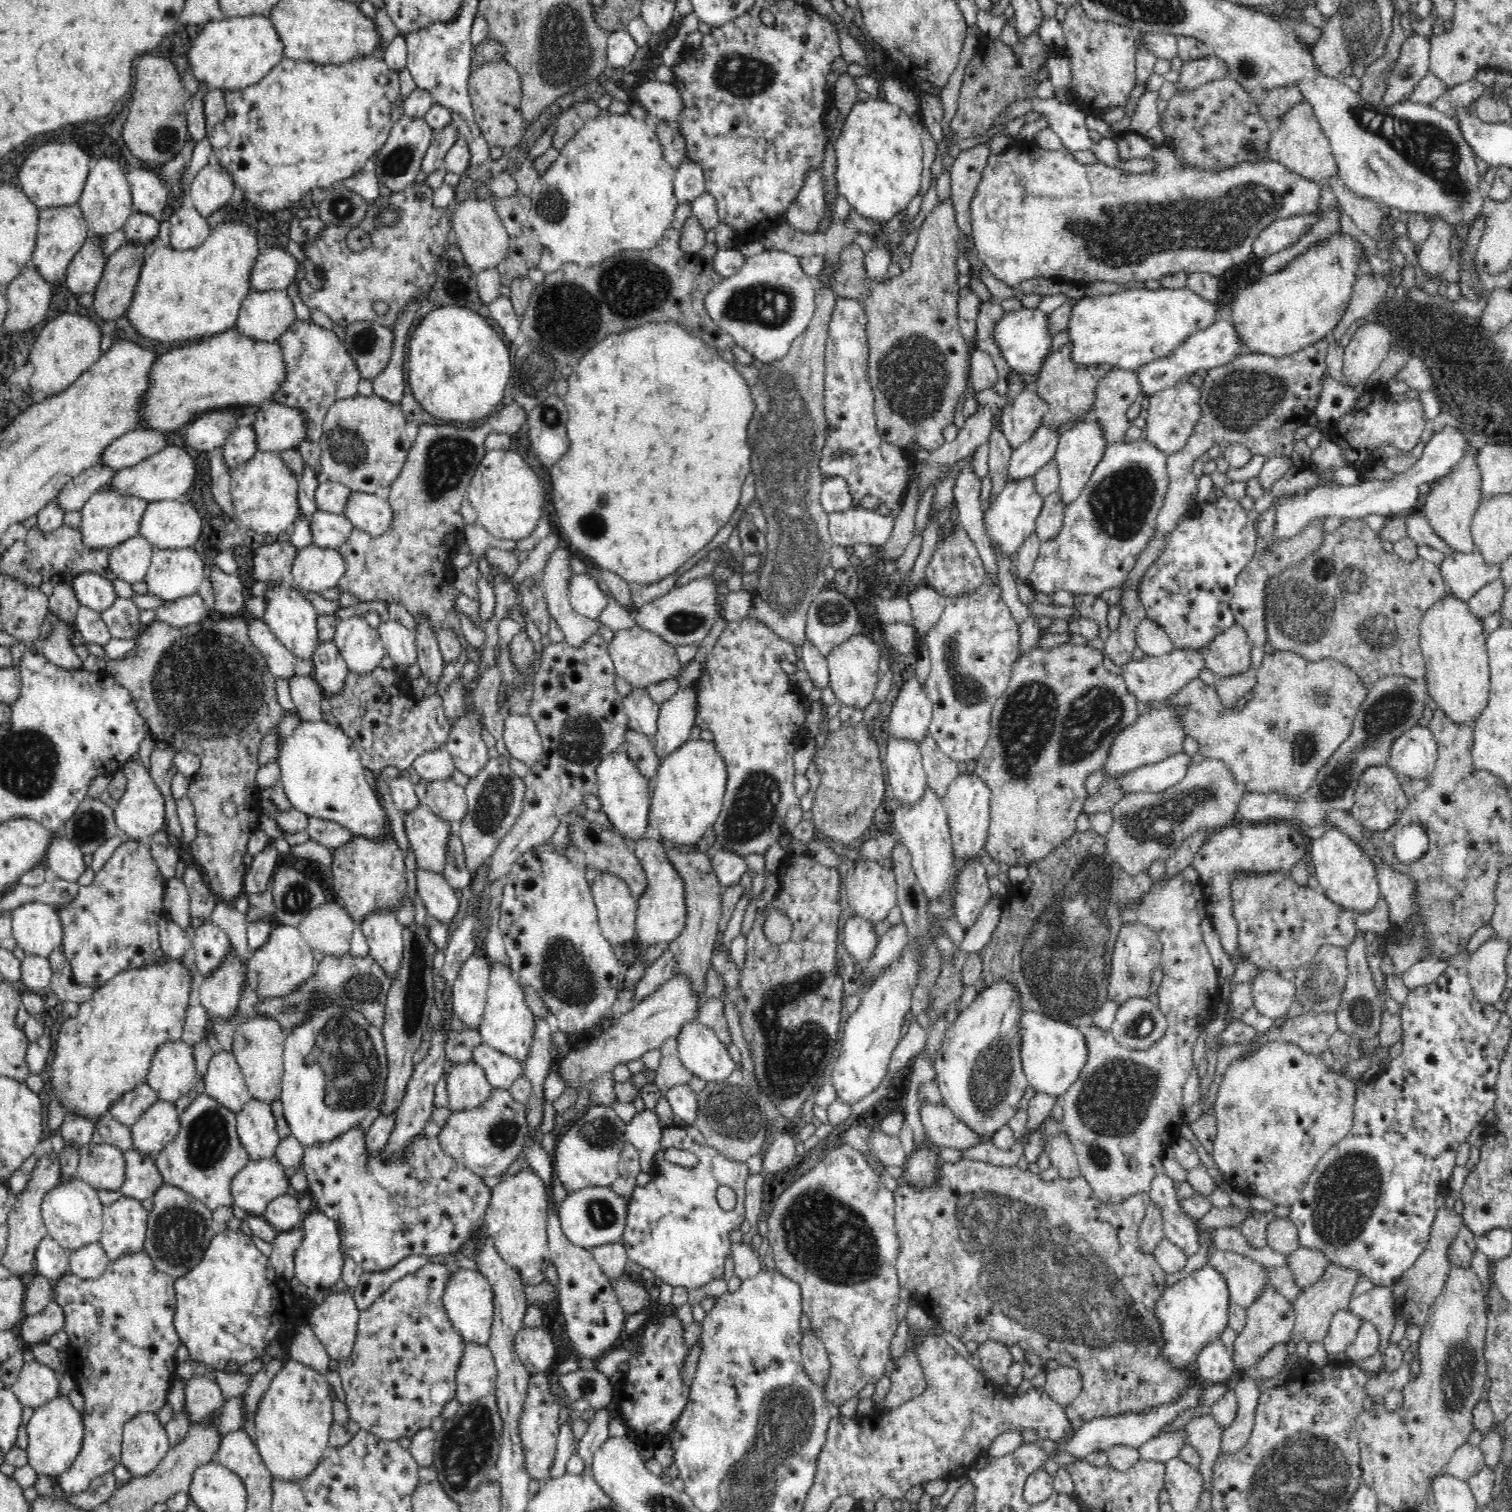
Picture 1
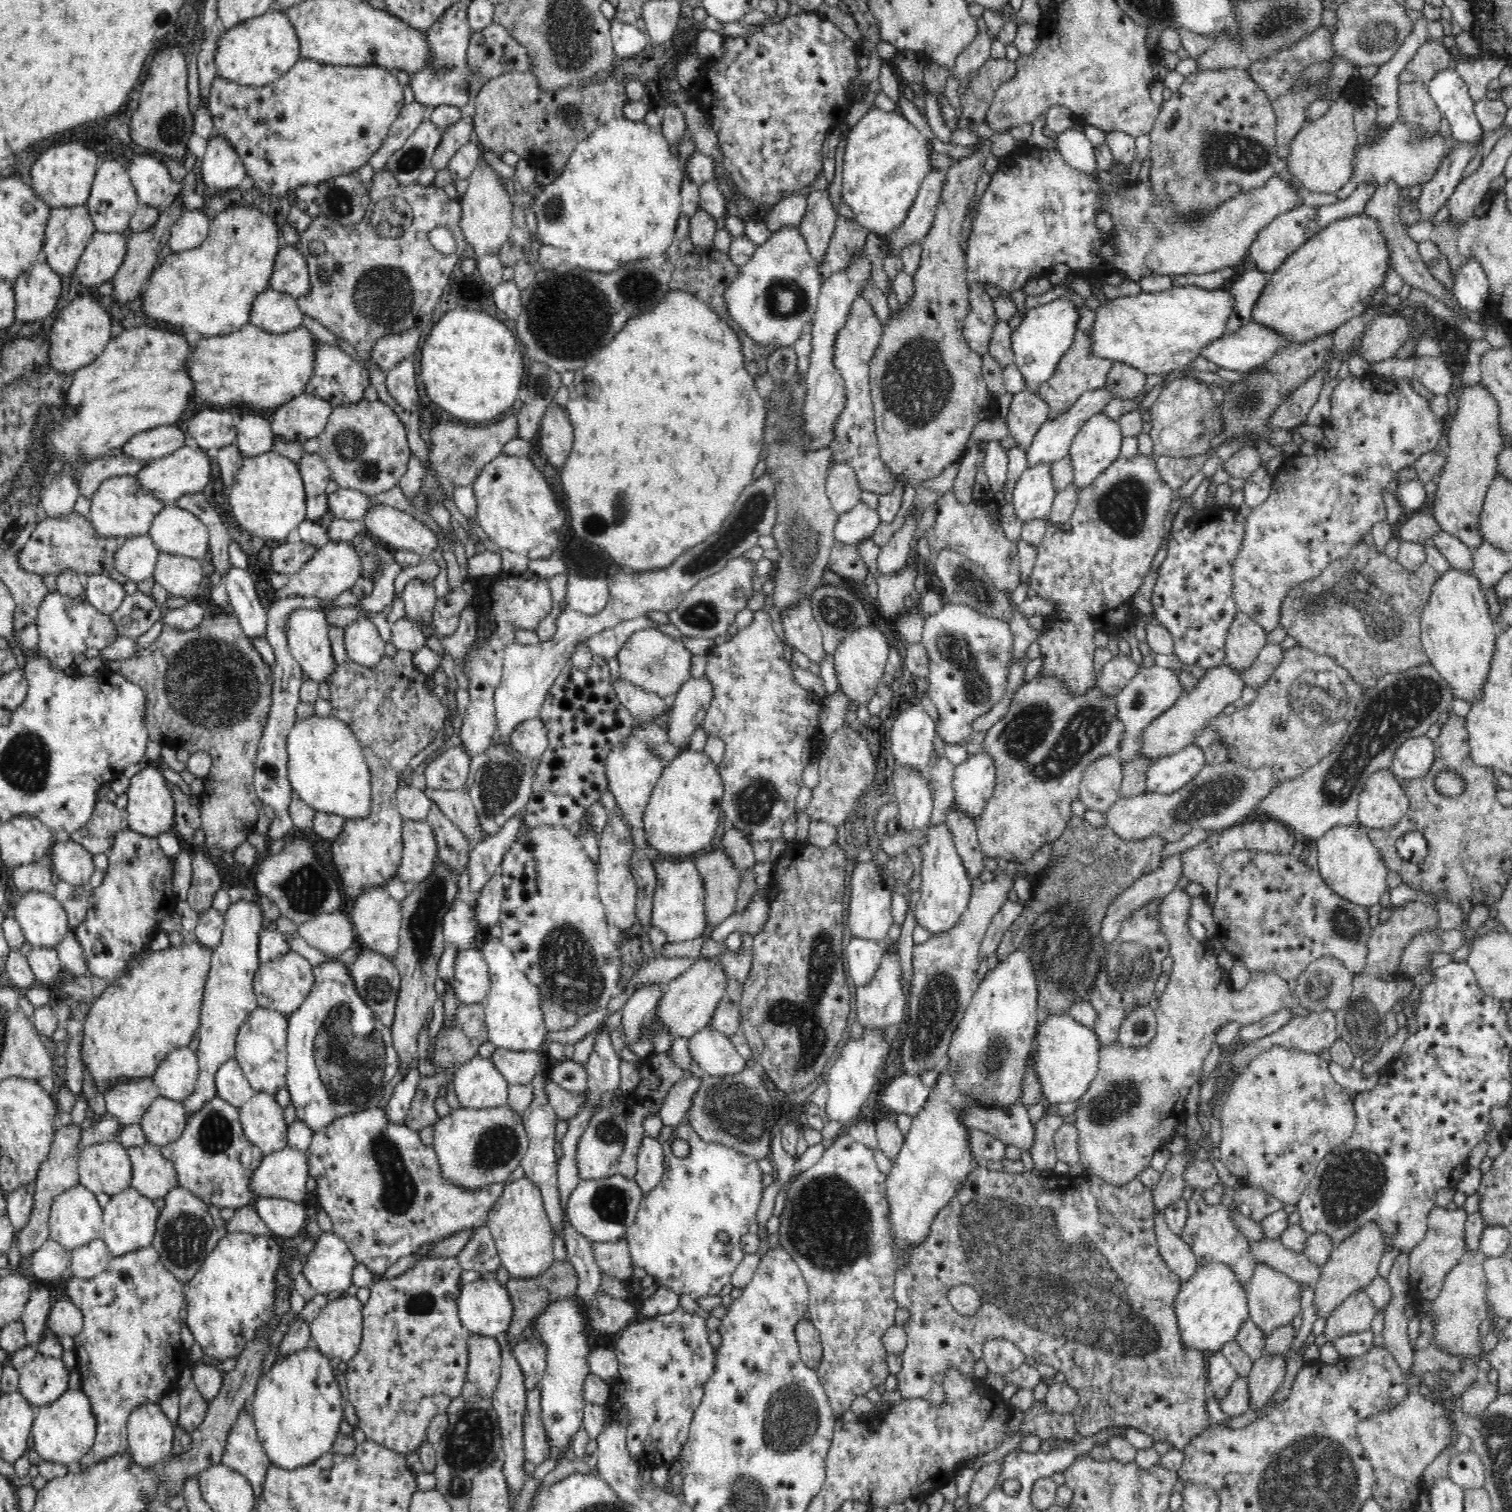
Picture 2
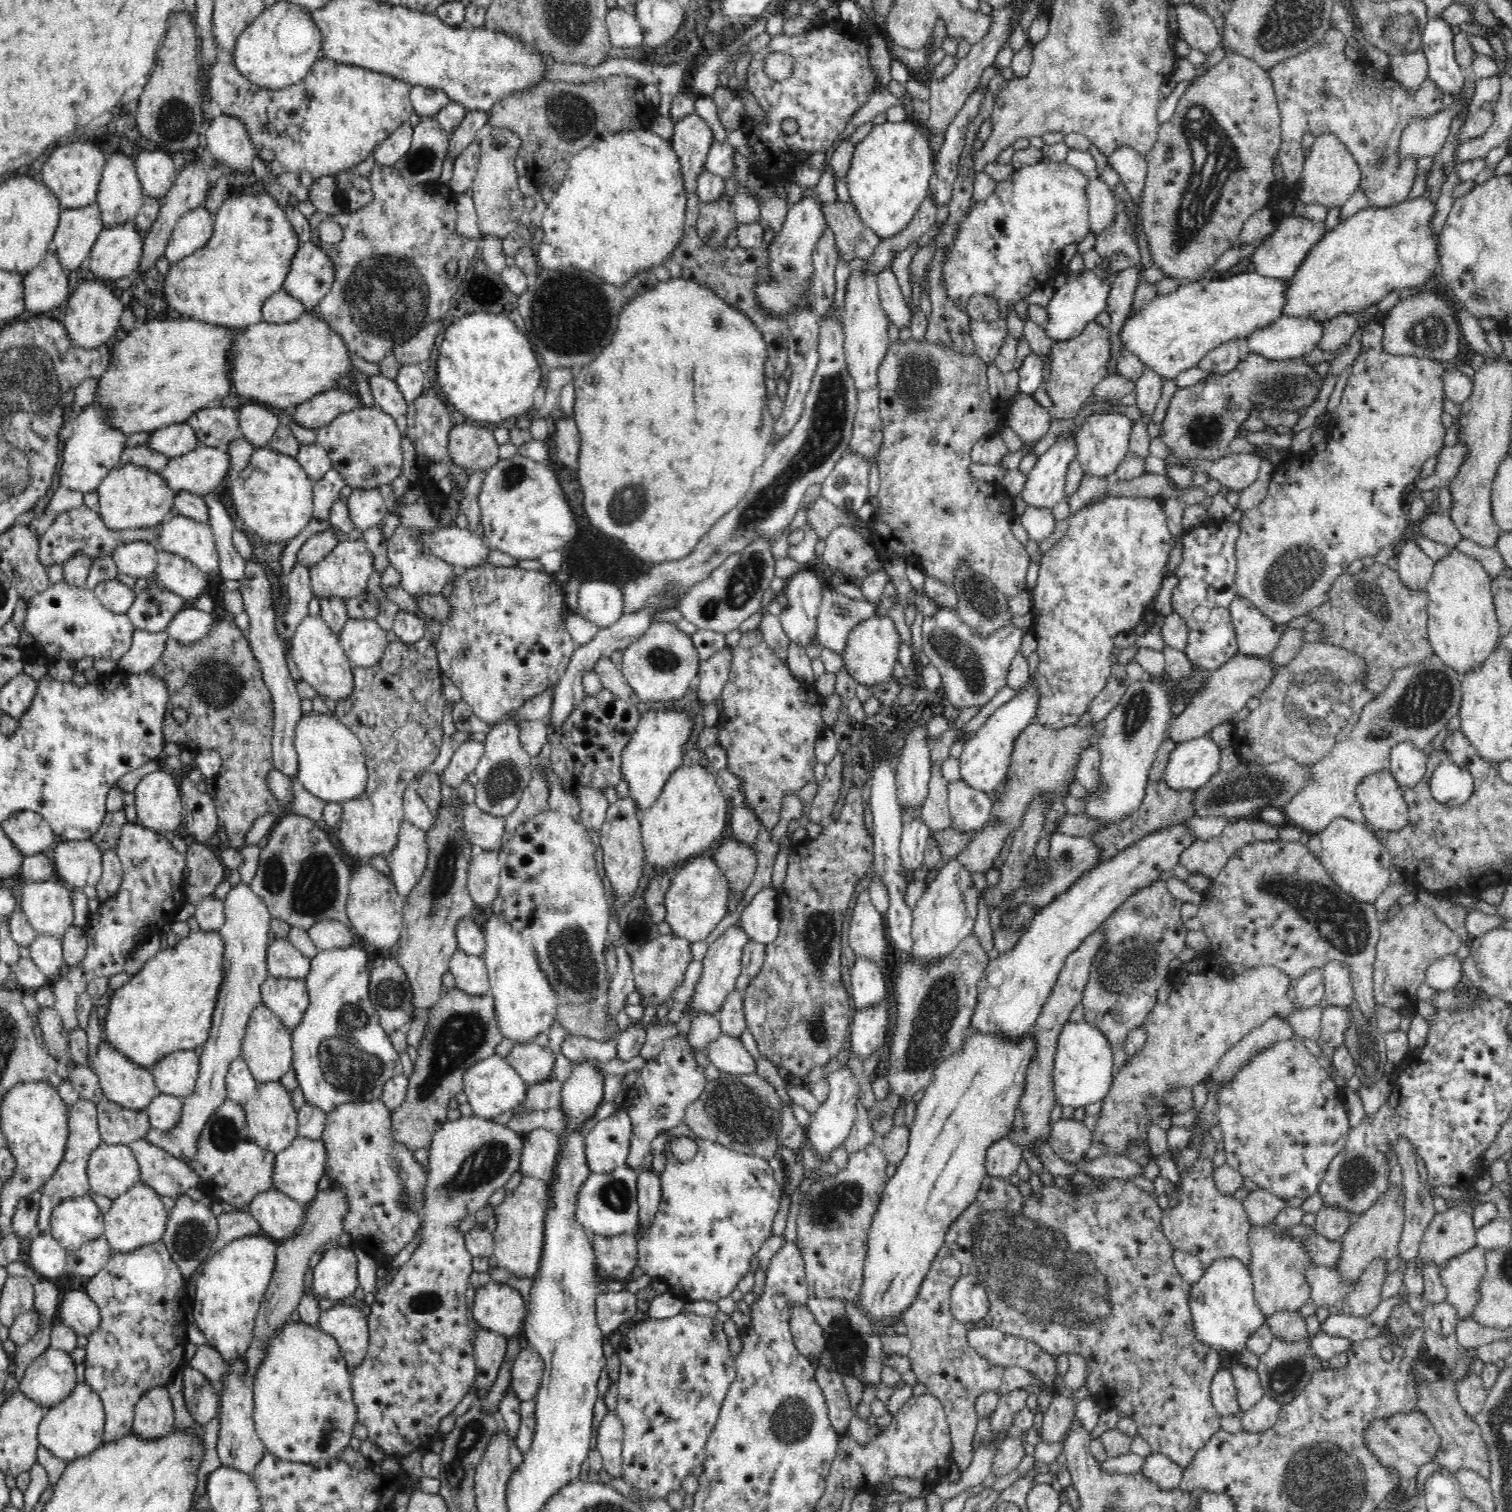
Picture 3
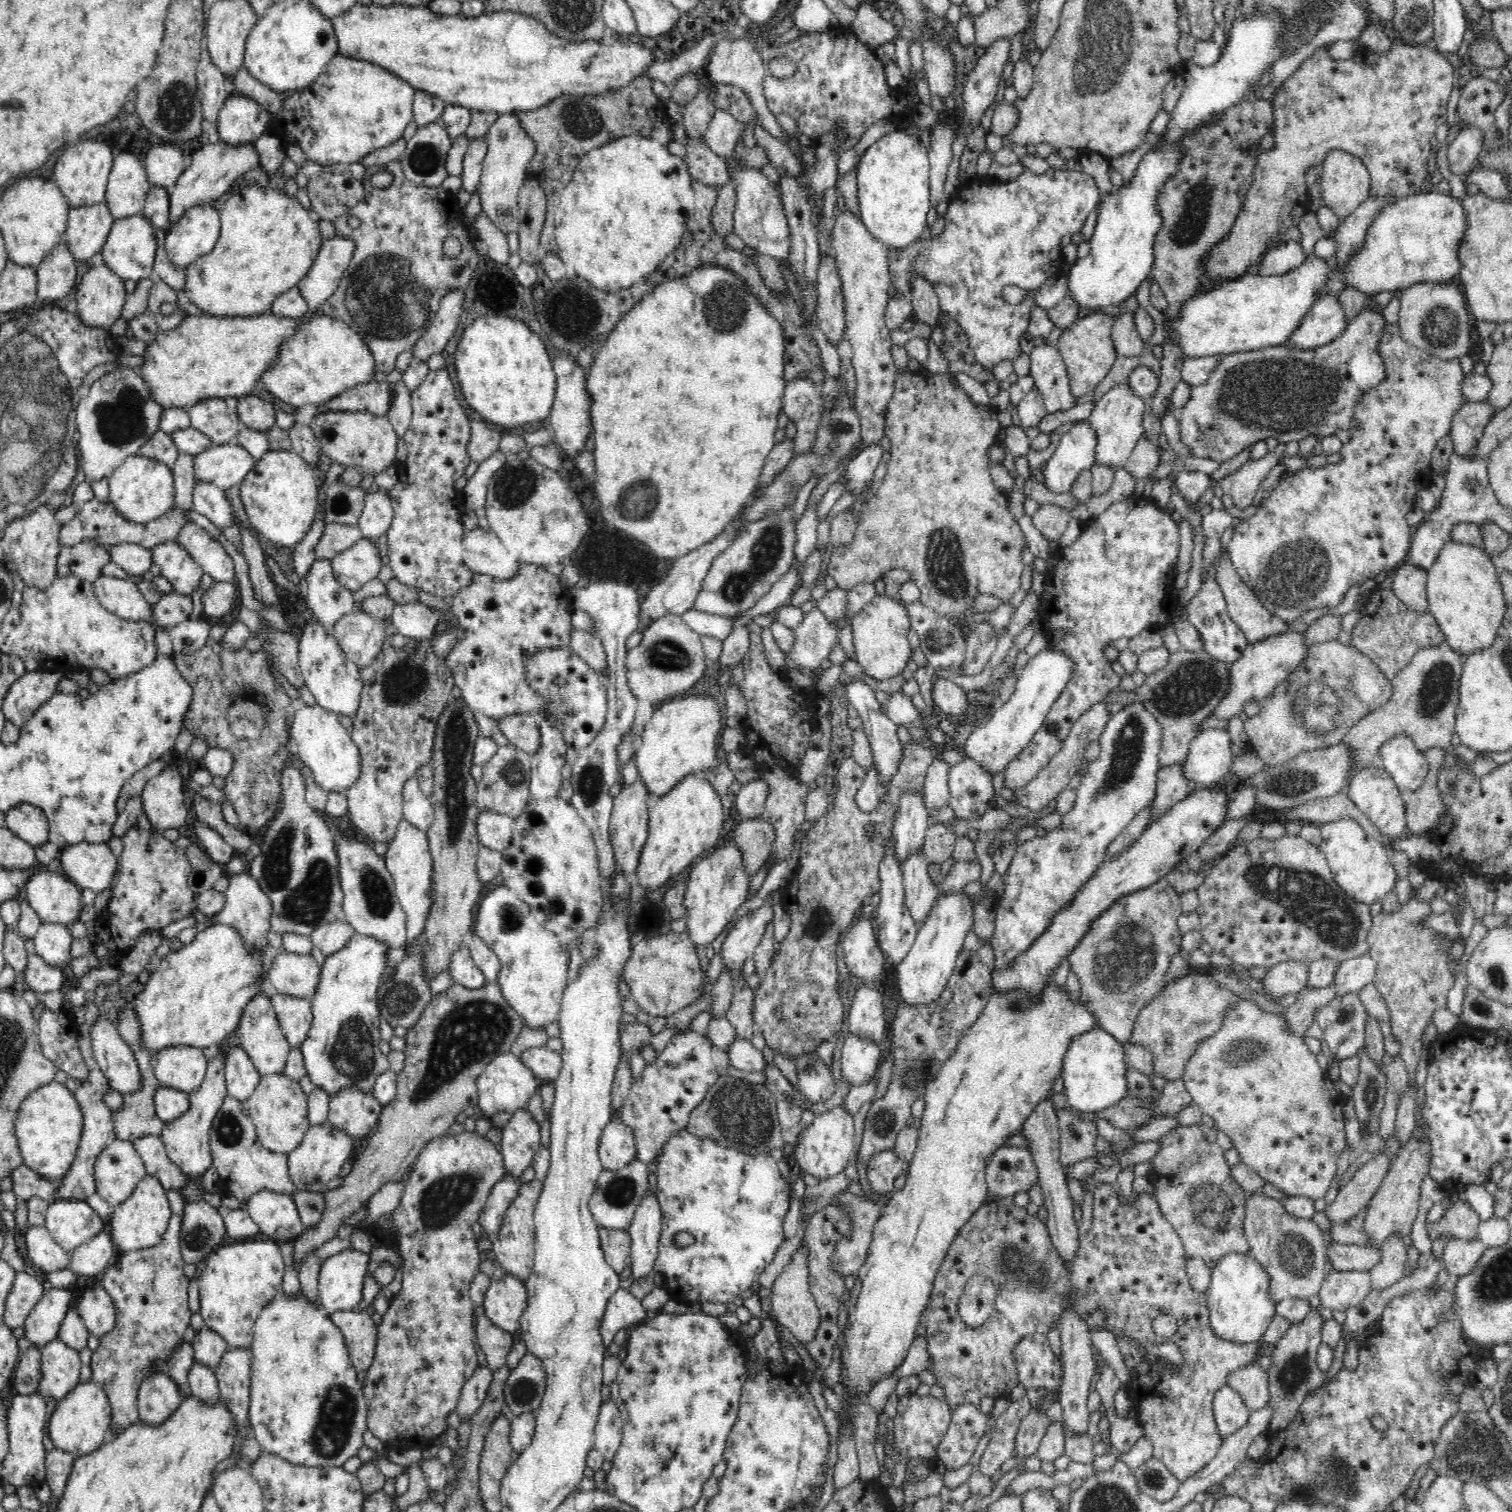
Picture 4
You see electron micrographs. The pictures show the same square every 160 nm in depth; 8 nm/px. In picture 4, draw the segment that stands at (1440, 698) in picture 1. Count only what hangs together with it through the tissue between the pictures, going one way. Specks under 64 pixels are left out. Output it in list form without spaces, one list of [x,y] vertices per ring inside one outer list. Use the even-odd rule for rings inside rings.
[[[1448,541],[1427,571],[1429,613],[1438,621],[1446,646],[1464,658],[1489,649],[1497,640],[1506,610],[1502,585],[1484,548]]]

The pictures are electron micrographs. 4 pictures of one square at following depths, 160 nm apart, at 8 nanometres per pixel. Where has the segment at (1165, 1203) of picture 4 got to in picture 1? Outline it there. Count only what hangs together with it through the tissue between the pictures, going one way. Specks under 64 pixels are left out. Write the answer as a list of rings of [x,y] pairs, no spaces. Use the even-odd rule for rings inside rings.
[[[1208,1248],[1208,1265],[1222,1273],[1231,1302],[1248,1308],[1260,1298],[1264,1292],[1267,1273],[1261,1264],[1252,1261],[1232,1250]]]

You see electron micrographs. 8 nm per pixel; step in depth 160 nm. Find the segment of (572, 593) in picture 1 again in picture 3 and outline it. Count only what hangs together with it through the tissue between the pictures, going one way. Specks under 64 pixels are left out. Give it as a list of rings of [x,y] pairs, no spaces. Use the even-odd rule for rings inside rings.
[[[584,582],[577,596],[576,611],[599,629],[610,627],[622,616],[622,592],[619,586],[606,582]]]

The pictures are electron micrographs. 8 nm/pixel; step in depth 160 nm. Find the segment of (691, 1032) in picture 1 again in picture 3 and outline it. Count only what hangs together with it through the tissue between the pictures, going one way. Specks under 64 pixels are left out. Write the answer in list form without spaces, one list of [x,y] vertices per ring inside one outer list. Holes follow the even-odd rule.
[[[721,1033],[714,1042],[708,1044],[706,1056],[723,1074],[756,1073],[756,1062],[740,1038]]]

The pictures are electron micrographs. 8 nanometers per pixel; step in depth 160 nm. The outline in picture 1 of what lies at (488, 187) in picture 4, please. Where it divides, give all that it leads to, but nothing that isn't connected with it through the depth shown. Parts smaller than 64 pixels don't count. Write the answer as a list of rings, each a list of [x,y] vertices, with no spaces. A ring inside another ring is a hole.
[[[465,199],[457,204],[453,210],[451,226],[457,244],[474,274],[487,268],[497,268],[500,262],[505,260],[508,252],[509,234],[503,226],[500,216],[497,214],[490,199]]]

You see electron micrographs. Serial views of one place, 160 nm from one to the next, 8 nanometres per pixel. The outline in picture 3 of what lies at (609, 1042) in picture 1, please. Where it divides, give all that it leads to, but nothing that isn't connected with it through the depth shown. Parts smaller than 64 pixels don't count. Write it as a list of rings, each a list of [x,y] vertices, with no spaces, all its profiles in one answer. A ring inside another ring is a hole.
[[[730,926],[713,943],[708,945],[706,954],[703,955],[702,978],[696,986],[696,994],[692,996],[694,1012],[714,1013],[718,1012],[725,1001],[725,998],[733,992],[736,986],[736,978],[740,976],[742,968],[742,948],[750,942],[748,935],[744,934],[742,927]]]

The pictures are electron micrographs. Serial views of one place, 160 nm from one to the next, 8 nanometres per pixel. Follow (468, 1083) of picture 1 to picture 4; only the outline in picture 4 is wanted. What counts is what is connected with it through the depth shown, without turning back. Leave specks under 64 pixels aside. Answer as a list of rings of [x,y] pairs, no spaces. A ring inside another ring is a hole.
[[[510,1053],[499,1054],[483,1067],[482,1074],[475,1079],[476,1104],[482,1117],[491,1118],[497,1112],[514,1113],[526,1109],[528,1101],[538,1091],[534,1073],[527,1070],[520,1057]]]

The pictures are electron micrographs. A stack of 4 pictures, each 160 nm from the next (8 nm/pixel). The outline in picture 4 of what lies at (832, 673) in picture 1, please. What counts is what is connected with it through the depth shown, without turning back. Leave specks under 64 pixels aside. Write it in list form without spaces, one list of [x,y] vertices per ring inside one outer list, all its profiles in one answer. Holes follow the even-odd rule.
[[[876,595],[858,615],[850,619],[855,647],[855,660],[864,669],[866,675],[883,681],[899,676],[913,658],[908,642],[908,630],[911,628],[908,609],[901,600],[886,595]]]

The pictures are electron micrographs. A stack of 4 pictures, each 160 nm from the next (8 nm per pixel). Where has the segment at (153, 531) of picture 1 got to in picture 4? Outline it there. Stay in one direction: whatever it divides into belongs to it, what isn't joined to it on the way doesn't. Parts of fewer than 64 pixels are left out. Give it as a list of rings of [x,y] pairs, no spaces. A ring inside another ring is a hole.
[[[187,522],[179,528],[175,542],[186,549],[202,572],[209,574],[214,581],[237,583],[230,554],[208,530],[194,522]]]

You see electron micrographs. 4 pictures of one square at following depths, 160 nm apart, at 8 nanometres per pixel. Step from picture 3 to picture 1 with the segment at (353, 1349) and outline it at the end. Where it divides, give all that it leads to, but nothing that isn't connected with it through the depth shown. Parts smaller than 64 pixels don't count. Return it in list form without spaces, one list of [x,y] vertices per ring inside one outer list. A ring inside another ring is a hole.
[[[332,1292],[311,1312],[308,1325],[331,1359],[341,1362],[350,1356],[359,1311],[352,1294]]]

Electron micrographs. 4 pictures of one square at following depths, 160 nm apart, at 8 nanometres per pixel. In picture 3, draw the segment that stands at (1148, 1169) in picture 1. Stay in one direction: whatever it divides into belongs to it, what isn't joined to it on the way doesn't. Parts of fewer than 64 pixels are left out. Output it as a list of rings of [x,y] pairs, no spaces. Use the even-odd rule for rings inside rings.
[[[1200,952],[1198,958],[1182,963],[1180,970],[1170,978],[1172,990],[1168,998],[1164,1002],[1157,1002],[1141,1024],[1147,1034],[1142,1050],[1128,1055],[1126,1064],[1122,1068],[1115,1066],[1116,1074],[1111,1076],[1110,1090],[1104,1095],[1100,1120],[1094,1128],[1094,1140],[1102,1142],[1110,1154],[1124,1154],[1126,1144],[1130,1140],[1146,1142],[1144,1130],[1150,1124],[1150,1115],[1146,1111],[1146,1105],[1143,1104],[1146,1097],[1156,1097],[1158,1104],[1164,1106],[1166,1114],[1172,1115],[1170,1108],[1164,1102],[1170,1089],[1193,1087],[1207,1079],[1220,1062],[1221,1056],[1251,1030],[1262,1026],[1271,1016],[1285,1017],[1290,1014],[1292,1002],[1288,999],[1288,995],[1295,981],[1286,973],[1270,966],[1251,967],[1229,981],[1222,976],[1226,974],[1222,961],[1228,960],[1219,952]]]

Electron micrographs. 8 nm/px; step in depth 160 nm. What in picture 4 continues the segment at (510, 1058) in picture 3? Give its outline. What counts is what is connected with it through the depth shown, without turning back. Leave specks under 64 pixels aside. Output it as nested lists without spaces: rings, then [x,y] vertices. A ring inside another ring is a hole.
[[[547,1046],[530,1048],[519,1057],[527,1070],[534,1073],[534,1077],[551,1081],[558,1078],[563,1063],[561,1053],[550,1050]]]

